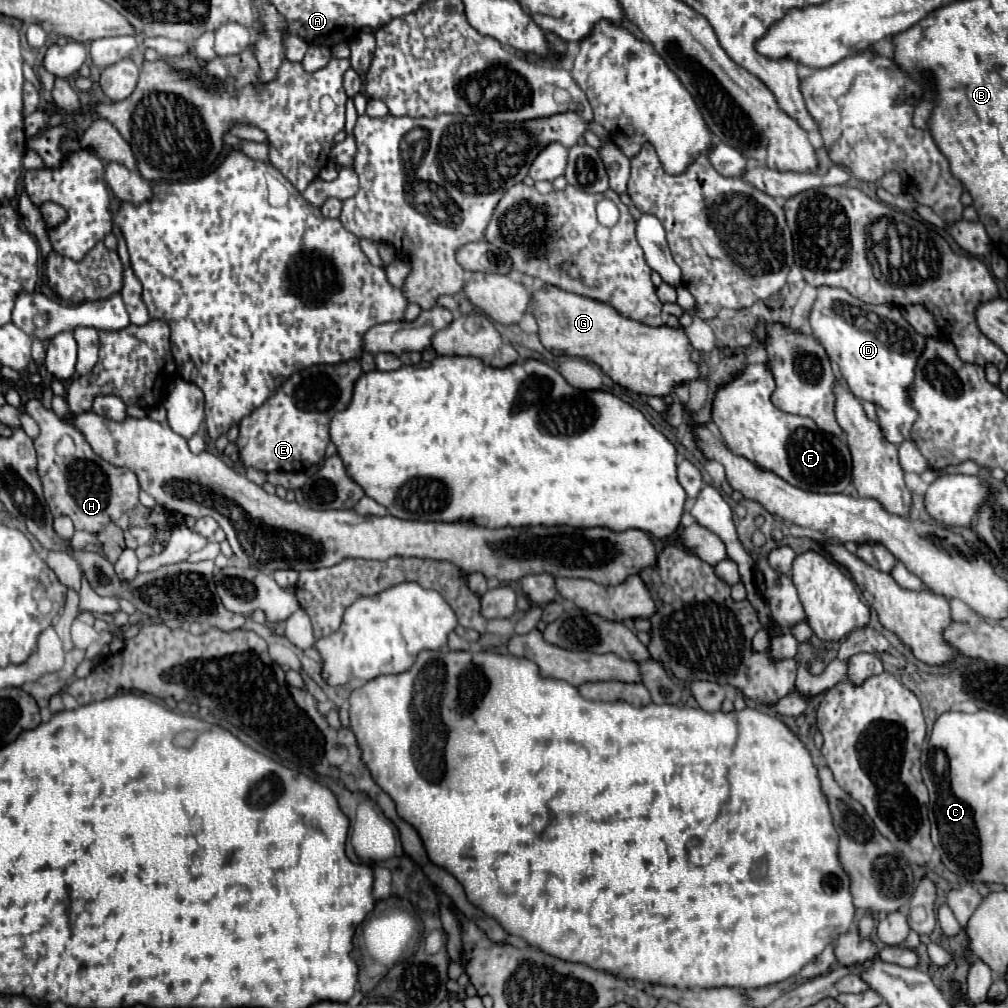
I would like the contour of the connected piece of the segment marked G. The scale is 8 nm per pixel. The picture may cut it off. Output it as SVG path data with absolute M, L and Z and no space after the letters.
M541 287L533 293L533 315L539 323L539 339L553 355L583 357L603 369L621 387L647 397L667 397L677 385L701 377L701 361L693 359L693 345L683 327L651 327L627 319L609 303L595 301L557 287Z

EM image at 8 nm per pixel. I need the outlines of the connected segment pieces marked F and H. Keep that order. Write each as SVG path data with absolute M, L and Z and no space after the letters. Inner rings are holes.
M767 363L747 365L747 369L741 375L737 375L731 385L721 387L717 391L713 401L713 423L719 427L729 451L753 461L763 471L775 473L793 487L813 493L843 493L851 483L851 455L847 443L843 439L837 439L835 435L821 431L813 419L779 411L771 403L773 391L775 391L775 381Z
M33 397L23 405L25 413L29 413L35 423L39 425L39 435L33 439L35 451L37 451L37 473L43 483L43 493L45 501L53 513L57 515L67 515L75 529L85 529L89 533L99 533L105 529L107 523L121 519L121 515L129 509L133 509L139 501L139 481L137 475L131 469L115 467L101 459L83 433L69 425L67 421L59 419L51 409L45 409L43 403ZM69 435L73 439L75 451L69 457L57 455L57 443L61 437Z

